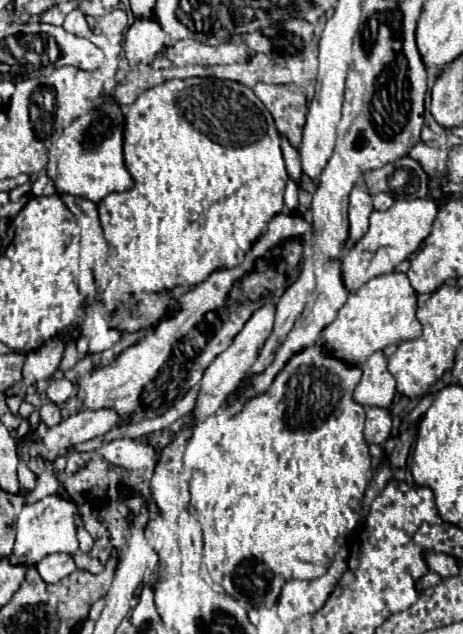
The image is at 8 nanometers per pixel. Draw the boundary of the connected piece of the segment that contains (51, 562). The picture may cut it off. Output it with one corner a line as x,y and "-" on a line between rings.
67,553
47,555
37,565
37,573
41,575
41,579
45,583
57,583
57,581
65,579
67,575
71,575
75,569
77,569
77,565
75,565
73,557
67,555

